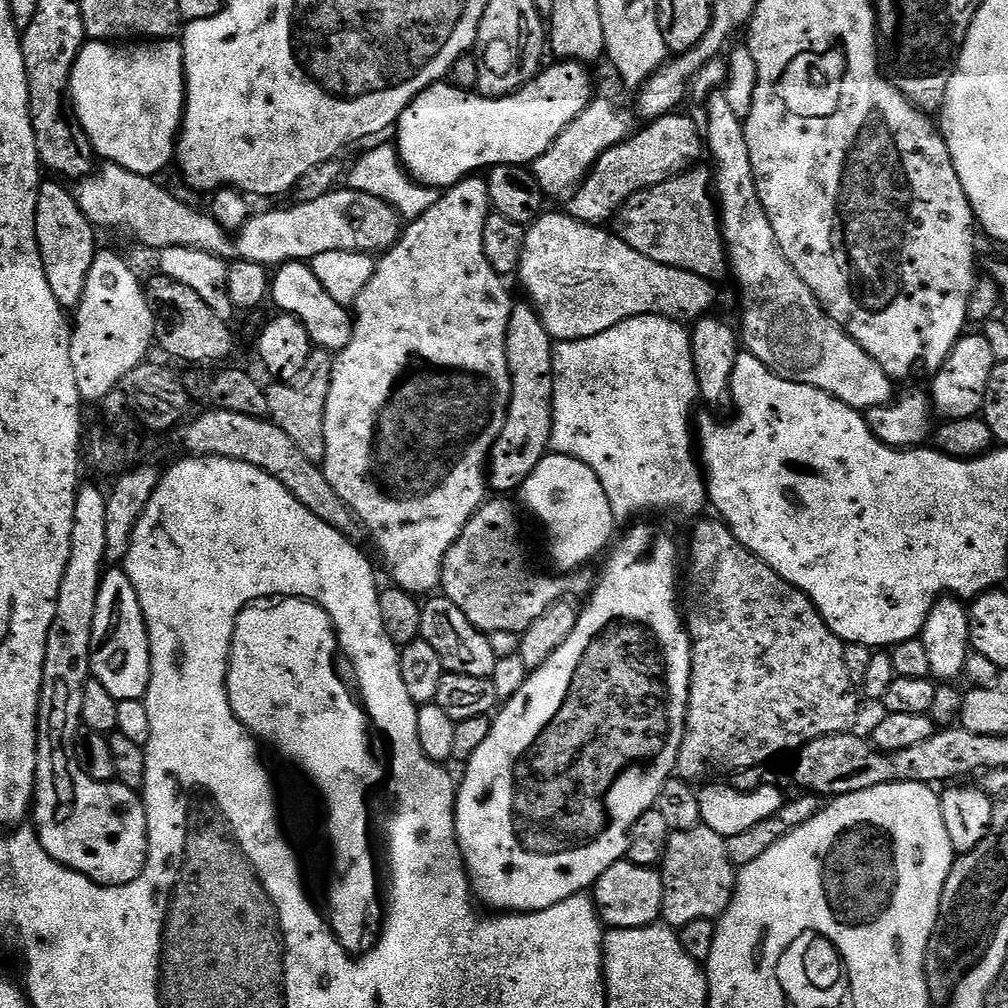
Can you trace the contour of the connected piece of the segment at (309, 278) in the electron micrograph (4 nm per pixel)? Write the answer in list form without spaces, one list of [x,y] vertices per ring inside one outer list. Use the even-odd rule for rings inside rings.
[[[289,262],[279,265],[270,280],[270,300],[271,303],[276,304],[292,304],[286,308],[287,315],[299,316],[303,319],[304,325],[308,327],[308,333],[312,335],[313,345],[317,349],[327,350],[335,354],[351,342],[354,327],[353,313],[345,305],[334,302],[334,298],[330,298],[330,294],[326,294],[326,290],[322,290],[322,282],[318,282],[318,278],[314,278],[311,267],[307,263]]]

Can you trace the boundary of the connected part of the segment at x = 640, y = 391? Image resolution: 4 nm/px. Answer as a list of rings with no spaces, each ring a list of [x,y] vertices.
[[[651,312],[651,313],[650,313],[650,314],[642,314],[642,315],[641,315],[641,316],[635,316],[635,317],[634,317],[634,318],[626,318],[626,322],[618,322],[618,326],[610,326],[610,330],[602,330],[602,334],[594,334],[594,338],[582,338],[582,339],[581,339],[581,340],[565,340],[565,341],[563,341],[563,342],[560,342],[560,343],[557,343],[557,344],[556,344],[556,345],[555,345],[555,348],[554,348],[554,351],[553,351],[553,354],[552,354],[552,443],[551,443],[551,445],[550,445],[550,448],[551,448],[551,451],[552,451],[552,452],[553,452],[553,453],[556,453],[556,454],[559,454],[559,455],[562,455],[562,456],[573,456],[573,457],[574,457],[574,458],[578,458],[578,459],[579,459],[579,460],[581,460],[581,461],[582,461],[582,462],[586,462],[586,466],[590,466],[590,470],[594,470],[594,474],[598,474],[598,482],[602,482],[602,490],[606,490],[606,498],[610,498],[610,510],[614,510],[614,514],[615,514],[615,515],[616,515],[616,519],[617,519],[617,521],[620,521],[620,522],[624,522],[624,520],[628,520],[628,519],[630,519],[630,518],[631,518],[631,516],[636,516],[636,515],[638,515],[638,514],[639,514],[639,512],[652,512],[652,511],[654,511],[654,510],[655,510],[655,508],[681,508],[681,510],[682,510],[682,511],[684,511],[684,512],[685,512],[685,514],[686,514],[686,515],[688,515],[688,516],[692,516],[692,515],[693,515],[693,516],[692,516],[692,517],[695,517],[695,516],[696,516],[696,515],[697,515],[697,514],[700,514],[700,513],[696,513],[696,514],[695,514],[695,512],[700,512],[700,511],[702,511],[702,510],[703,510],[703,508],[704,508],[704,504],[705,504],[705,508],[706,508],[706,505],[707,505],[707,504],[708,504],[708,503],[709,503],[709,498],[708,498],[708,486],[707,486],[707,483],[706,483],[706,476],[705,476],[705,473],[704,473],[704,472],[703,472],[703,471],[702,471],[702,468],[701,468],[701,465],[700,465],[700,464],[699,464],[699,463],[698,463],[698,456],[697,456],[697,453],[696,453],[696,456],[695,456],[695,454],[694,454],[694,453],[692,453],[692,436],[693,436],[693,440],[694,440],[694,428],[693,428],[693,432],[692,432],[692,428],[691,428],[691,426],[690,426],[690,425],[688,425],[688,419],[690,419],[690,418],[691,418],[691,416],[692,416],[692,407],[694,407],[694,406],[695,406],[695,404],[698,404],[698,401],[699,401],[699,400],[700,400],[700,387],[699,387],[699,386],[698,386],[698,378],[697,378],[697,377],[696,377],[696,371],[695,371],[695,370],[694,370],[694,358],[693,358],[693,357],[692,357],[692,337],[691,337],[691,335],[690,335],[690,332],[689,332],[689,329],[688,329],[688,328],[687,328],[687,327],[685,327],[685,325],[684,325],[684,324],[683,324],[683,323],[681,323],[681,321],[679,321],[679,320],[677,320],[677,319],[675,319],[675,318],[673,318],[673,317],[670,317],[670,316],[662,316],[662,315],[659,315],[659,314],[657,314],[657,313],[655,313],[655,312]]]

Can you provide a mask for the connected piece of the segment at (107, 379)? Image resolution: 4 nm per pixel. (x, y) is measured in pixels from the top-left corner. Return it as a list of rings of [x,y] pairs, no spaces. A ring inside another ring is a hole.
[[[99,249],[72,320],[71,365],[81,401],[101,403],[122,377],[145,361],[155,332],[148,297],[131,266],[112,250]]]

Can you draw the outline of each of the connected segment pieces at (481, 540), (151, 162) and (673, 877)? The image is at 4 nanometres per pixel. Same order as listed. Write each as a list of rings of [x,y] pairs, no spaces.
[[[488,498],[481,504],[480,509],[473,514],[470,522],[466,522],[466,526],[462,530],[460,537],[454,542],[454,546],[450,546],[450,550],[444,556],[444,565],[442,566],[442,574],[440,575],[440,588],[443,595],[450,598],[450,602],[454,602],[454,606],[458,606],[458,610],[462,610],[462,614],[466,614],[466,618],[470,618],[472,625],[480,632],[493,633],[498,630],[506,630],[507,632],[514,632],[523,634],[524,631],[535,622],[539,616],[550,607],[551,604],[563,601],[568,598],[568,595],[573,592],[576,596],[587,597],[594,587],[594,576],[588,573],[588,570],[577,570],[571,574],[551,574],[547,576],[544,572],[532,572],[532,568],[528,565],[528,556],[524,553],[524,540],[520,537],[520,520],[516,517],[516,508],[511,504],[511,499],[508,498]]]
[[[169,38],[166,40],[153,40],[151,42],[105,42],[103,40],[93,40],[91,42],[85,43],[84,47],[81,48],[80,52],[76,56],[76,61],[74,62],[74,66],[72,67],[72,77],[70,78],[68,87],[70,89],[70,99],[72,102],[72,107],[76,110],[76,117],[78,118],[78,122],[82,126],[82,130],[88,136],[88,141],[92,143],[93,153],[95,153],[95,155],[99,157],[101,161],[110,164],[117,164],[118,166],[122,166],[126,170],[130,170],[134,174],[142,174],[143,176],[150,176],[153,178],[159,177],[159,172],[162,171],[168,163],[173,163],[176,154],[176,145],[178,143],[178,137],[180,134],[180,126],[184,118],[184,106],[186,103],[186,81],[184,78],[184,45],[179,39]]]
[[[703,826],[673,832],[668,838],[668,845],[658,871],[664,883],[664,905],[660,915],[663,923],[673,930],[686,926],[686,922],[695,922],[698,918],[706,918],[707,920],[719,918],[732,900],[732,891],[736,889],[738,875],[737,869],[730,862],[730,854],[726,854],[725,837],[714,834],[714,830]]]

